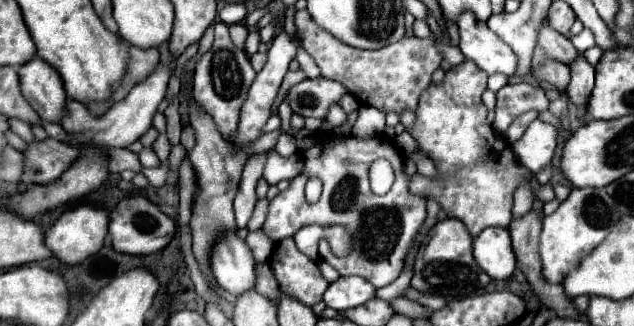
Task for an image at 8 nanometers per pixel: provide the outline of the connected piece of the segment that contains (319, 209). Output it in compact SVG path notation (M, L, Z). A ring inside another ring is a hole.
M314 136L314 146L304 154L304 170L296 176L290 186L280 192L268 206L268 216L262 232L278 242L286 236L294 236L294 230L306 224L320 226L344 226L352 238L352 252L338 258L328 242L320 242L320 256L334 266L340 276L362 276L374 288L382 288L394 282L404 266L408 248L426 218L426 200L408 192L408 176L402 172L402 156L398 146L388 138L334 138L334 136ZM384 158L394 168L394 184L388 194L376 196L368 184L368 166L372 160ZM310 178L322 180L322 196L316 204L308 204L304 198L304 186Z

